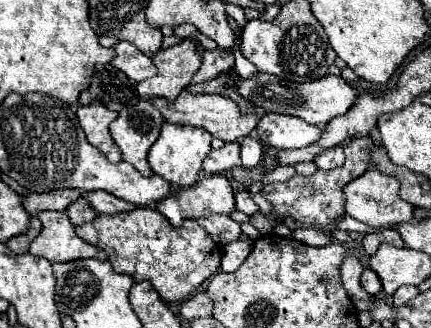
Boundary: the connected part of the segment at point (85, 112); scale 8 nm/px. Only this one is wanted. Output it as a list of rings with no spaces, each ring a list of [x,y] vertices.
[[[96,100],[88,106],[78,106],[76,116],[78,116],[78,122],[80,122],[88,142],[92,146],[100,148],[110,162],[114,162],[114,164],[122,162],[120,148],[114,144],[114,140],[110,138],[110,132],[108,132],[110,122],[114,122],[118,116],[116,112],[108,110],[104,104],[98,104],[98,100]]]

